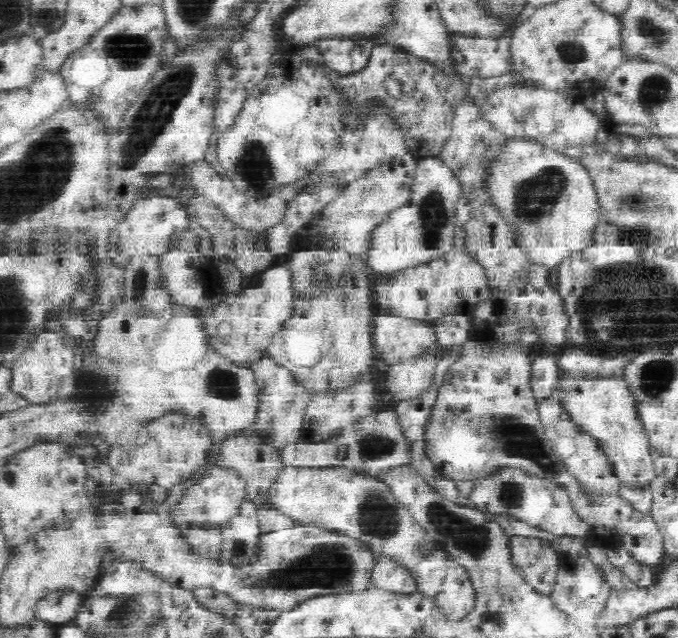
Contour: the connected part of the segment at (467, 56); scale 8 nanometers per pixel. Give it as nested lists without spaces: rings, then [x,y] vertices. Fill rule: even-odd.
[[[455,35],[454,43],[458,49],[455,52],[455,62],[457,62],[455,67],[461,70],[463,74],[470,74],[475,78],[493,79],[510,76],[512,56],[511,45],[508,40],[478,40]]]

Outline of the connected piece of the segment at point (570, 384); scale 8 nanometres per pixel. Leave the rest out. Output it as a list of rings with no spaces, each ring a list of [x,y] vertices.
[[[563,369],[558,374],[556,395],[570,413],[571,419],[601,441],[621,482],[640,487],[659,483],[650,437],[638,412],[637,397],[634,396],[630,383],[623,376],[578,376]]]

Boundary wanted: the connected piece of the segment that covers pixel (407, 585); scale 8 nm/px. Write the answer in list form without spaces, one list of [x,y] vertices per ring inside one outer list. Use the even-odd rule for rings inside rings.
[[[383,552],[374,553],[372,585],[396,592],[414,592],[419,583],[413,568],[408,568],[400,558]]]

